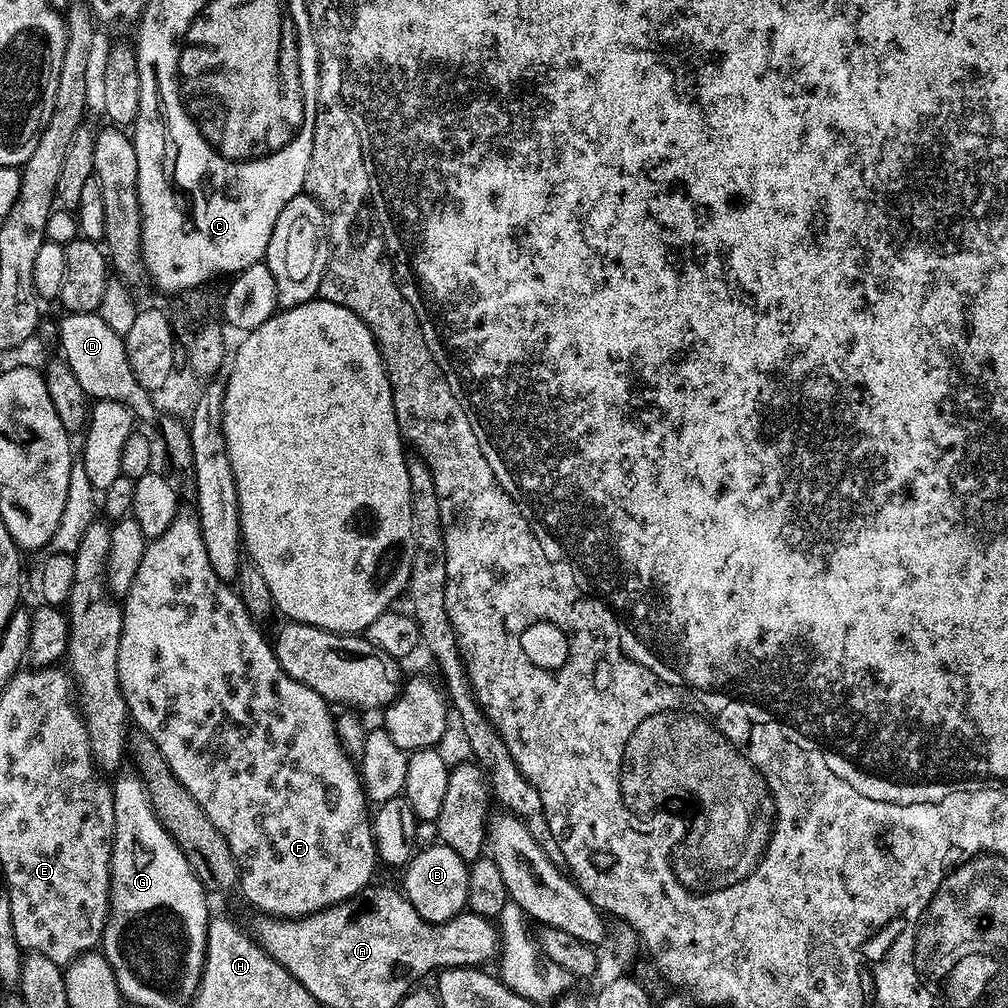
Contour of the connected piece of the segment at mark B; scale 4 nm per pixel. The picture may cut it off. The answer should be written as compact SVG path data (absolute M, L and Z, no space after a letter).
M433 842L421 847L403 869L403 895L426 922L444 923L465 911L468 902L469 865L450 846Z

